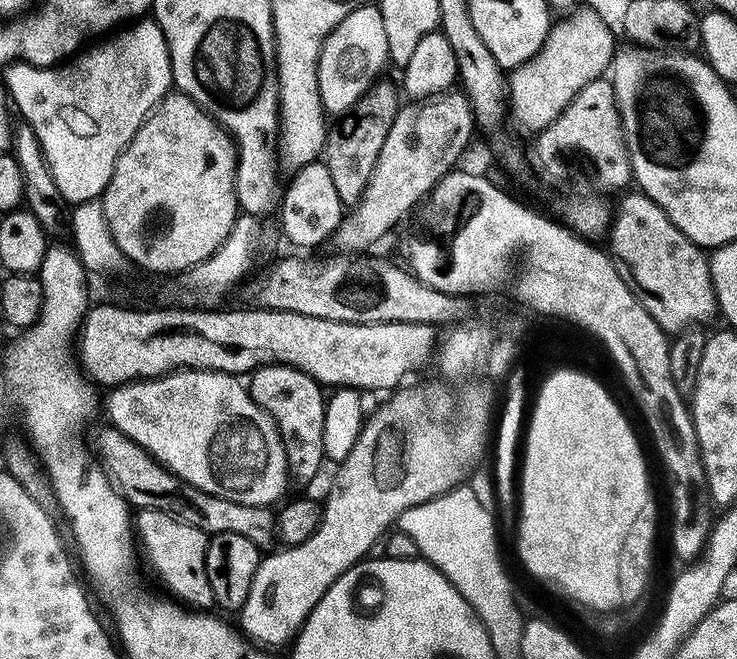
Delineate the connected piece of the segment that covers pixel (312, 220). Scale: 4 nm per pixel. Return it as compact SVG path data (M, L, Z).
M313 162L304 167L297 167L296 177L283 189L279 201L278 227L283 239L296 248L316 248L320 243L328 242L338 229L346 213L346 205L340 200L335 189L334 179L324 162Z

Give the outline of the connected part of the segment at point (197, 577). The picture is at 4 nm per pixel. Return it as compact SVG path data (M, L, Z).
M142 508L134 516L134 536L138 541L139 551L142 556L144 551L149 566L156 571L157 578L168 587L167 595L173 601L192 610L208 610L213 607L210 578L206 578L209 533L198 530L198 526L190 526L174 518L168 512Z

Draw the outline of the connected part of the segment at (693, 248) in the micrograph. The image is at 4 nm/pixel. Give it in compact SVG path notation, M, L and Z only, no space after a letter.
M639 190L627 192L623 193L625 196L621 198L620 204L618 200L614 208L610 225L610 237L612 236L610 252L618 261L619 267L623 269L624 279L636 293L636 301L650 314L650 318L654 318L654 322L658 322L658 326L662 326L669 334L680 334L693 326L704 326L700 324L706 323L718 312L716 291L712 285L712 275L708 265L709 257L705 249L690 238L686 238L686 234L682 234L682 230L678 230L678 226L670 222L666 210L662 210L662 206L658 206L645 192Z

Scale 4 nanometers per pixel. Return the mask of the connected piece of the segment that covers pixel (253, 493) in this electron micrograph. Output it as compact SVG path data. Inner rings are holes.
M190 368L179 372L170 372L167 376L156 376L152 380L133 380L130 384L121 384L109 391L106 396L106 412L111 427L117 428L126 438L138 442L164 467L169 468L178 478L182 478L190 486L202 490L206 494L214 494L218 498L230 498L230 502L242 502L246 506L258 506L267 508L276 506L285 499L284 491L290 488L290 477L288 475L288 463L286 462L286 450L280 437L280 431L276 423L262 411L249 394L247 387L237 377L227 376L225 372L204 372L200 368Z

